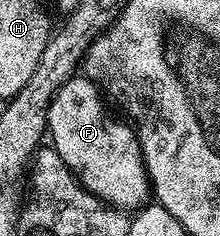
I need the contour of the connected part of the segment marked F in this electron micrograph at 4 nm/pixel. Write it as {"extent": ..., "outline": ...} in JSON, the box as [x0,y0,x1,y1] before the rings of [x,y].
{"extent":[47,74,150,213],"outline":[[[84,74],[74,75],[58,89],[51,101],[47,135],[59,157],[67,161],[73,176],[85,188],[104,203],[133,213],[150,202],[149,174],[136,130],[124,118],[116,119],[105,108],[104,102],[106,100],[96,84]]]}

